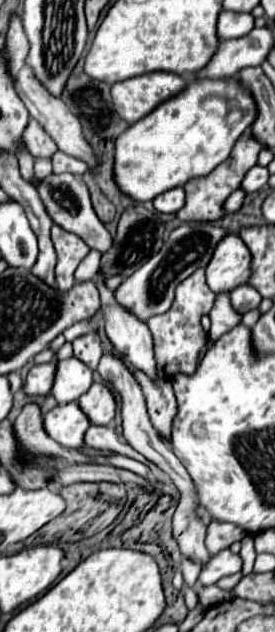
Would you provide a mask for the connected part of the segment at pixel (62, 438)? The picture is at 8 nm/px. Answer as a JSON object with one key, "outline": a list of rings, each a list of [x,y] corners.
{"outline":[[[76,401],[66,405],[56,405],[44,415],[46,433],[64,447],[82,447],[84,431],[90,427],[90,421],[80,411]]]}

